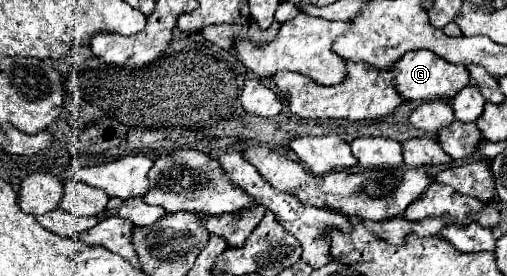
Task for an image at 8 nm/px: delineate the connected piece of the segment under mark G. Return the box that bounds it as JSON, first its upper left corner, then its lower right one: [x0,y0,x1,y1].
[392,52,476,102]

